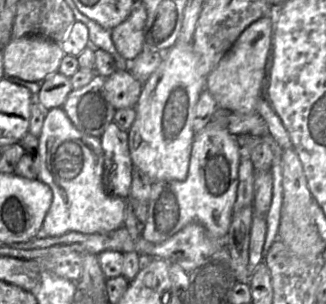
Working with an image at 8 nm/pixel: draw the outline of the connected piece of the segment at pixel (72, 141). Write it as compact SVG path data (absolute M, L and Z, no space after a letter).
M52 108L45 113L38 141L37 179L48 185L53 195L40 235L59 237L68 232L107 233L123 226L126 199L109 196L104 191L104 153L100 137L82 133L62 108Z

